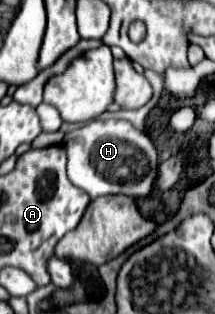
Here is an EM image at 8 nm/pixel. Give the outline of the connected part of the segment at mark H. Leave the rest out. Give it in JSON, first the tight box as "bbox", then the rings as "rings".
{"bbox":[64,119,158,201],"rings":[[[96,119],[66,133],[64,149],[68,153],[68,179],[92,201],[104,195],[128,195],[134,199],[150,197],[158,177],[158,153],[150,137],[128,121]]]}

